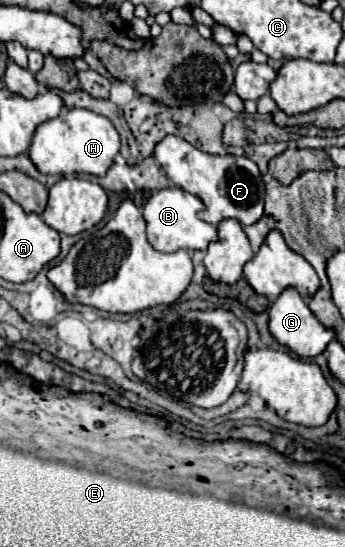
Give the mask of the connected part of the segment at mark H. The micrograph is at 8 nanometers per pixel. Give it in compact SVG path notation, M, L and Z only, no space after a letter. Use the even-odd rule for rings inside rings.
M68 109L62 115L42 123L36 127L32 145L30 145L30 161L44 175L68 175L68 173L90 173L90 175L106 175L114 157L120 151L118 131L112 121L104 115L98 115L88 109Z

